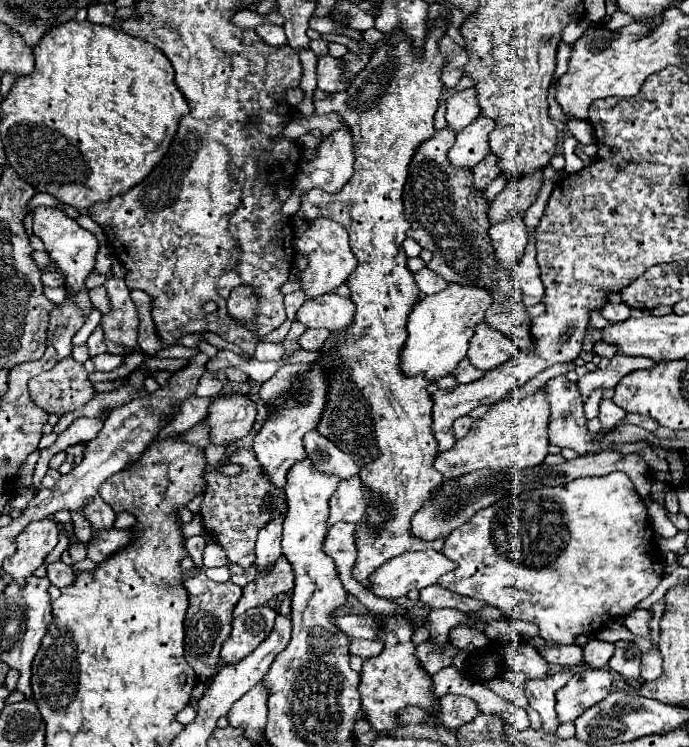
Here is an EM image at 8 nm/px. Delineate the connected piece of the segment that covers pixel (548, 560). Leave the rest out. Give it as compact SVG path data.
M622 471L604 477L582 477L562 487L542 487L518 493L510 499L478 511L470 523L452 531L442 553L458 567L438 581L442 587L480 599L502 609L510 619L522 619L540 627L546 641L570 645L578 635L596 635L606 623L622 617L646 599L662 579L664 561L654 557L654 531L640 495Z

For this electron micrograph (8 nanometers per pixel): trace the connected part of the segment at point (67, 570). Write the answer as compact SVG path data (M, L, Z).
M56 561L56 563L46 565L46 577L56 587L68 587L68 585L74 583L76 575L74 575L74 571L72 571L70 565L66 565L64 561Z

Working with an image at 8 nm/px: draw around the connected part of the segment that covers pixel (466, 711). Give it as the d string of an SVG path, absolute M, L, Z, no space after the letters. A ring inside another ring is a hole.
M444 695L440 697L440 713L438 723L446 729L458 729L466 723L470 723L478 715L476 701L464 695Z

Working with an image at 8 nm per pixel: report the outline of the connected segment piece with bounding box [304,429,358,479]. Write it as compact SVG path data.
M316 429L310 431L310 435L306 435L304 447L306 447L306 457L312 459L314 467L318 467L318 471L334 473L340 479L358 475L358 467L352 461L352 457L348 453L340 451L330 439L320 435Z

